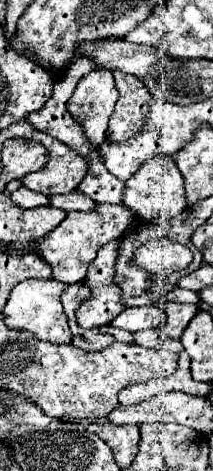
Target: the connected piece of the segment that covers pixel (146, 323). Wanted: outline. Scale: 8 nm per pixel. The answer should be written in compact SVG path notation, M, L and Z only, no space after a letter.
M149 304L149 306L143 306L143 308L125 308L111 322L111 326L123 328L123 330L129 330L129 332L139 332L139 330L147 330L147 328L163 328L161 316L165 318L163 308L155 306L155 304Z

